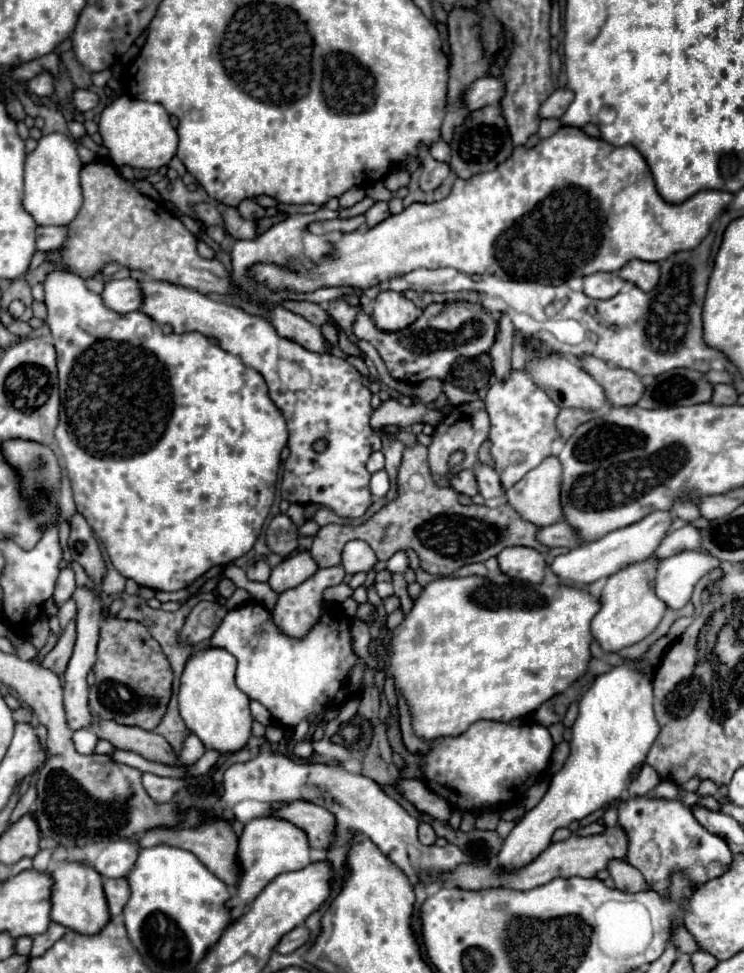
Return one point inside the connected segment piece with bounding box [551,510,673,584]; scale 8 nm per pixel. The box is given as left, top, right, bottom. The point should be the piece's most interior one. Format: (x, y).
(636, 542)

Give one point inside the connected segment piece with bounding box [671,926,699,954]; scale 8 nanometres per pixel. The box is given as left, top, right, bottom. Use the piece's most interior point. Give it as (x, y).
(682, 939)

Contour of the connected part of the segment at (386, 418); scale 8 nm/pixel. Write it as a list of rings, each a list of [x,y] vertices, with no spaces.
[[[393,398],[381,402],[381,406],[375,408],[371,414],[371,426],[375,430],[381,430],[383,426],[409,428],[415,422],[437,426],[441,420],[443,420],[443,412],[439,412],[439,410],[431,410],[423,404],[403,406],[401,402],[397,402]]]

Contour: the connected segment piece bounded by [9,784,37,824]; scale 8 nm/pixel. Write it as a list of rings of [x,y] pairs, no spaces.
[[[31,784],[29,786],[29,790],[27,790],[27,794],[17,802],[17,806],[15,806],[15,810],[13,810],[13,814],[11,814],[11,824],[15,824],[21,816],[25,816],[25,814],[29,814],[29,810],[31,810],[31,804],[35,802],[35,798],[37,798],[37,792],[35,792],[35,786]]]

